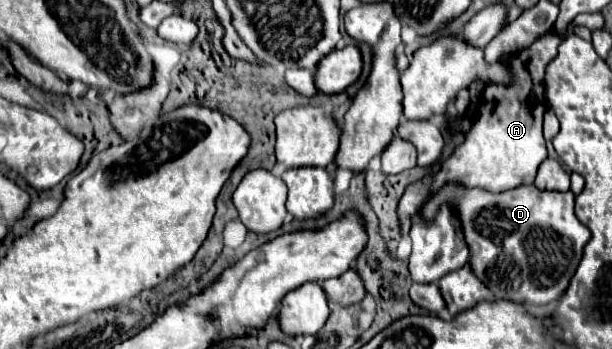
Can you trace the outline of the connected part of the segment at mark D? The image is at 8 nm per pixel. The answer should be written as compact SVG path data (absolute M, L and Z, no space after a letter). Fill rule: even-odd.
M448 185L436 201L428 203L424 215L432 217L436 205L444 199L456 203L476 277L480 277L498 299L520 305L546 305L556 301L568 287L582 259L582 249L590 239L590 231L574 215L572 191L546 191L536 185L524 185L490 193Z

